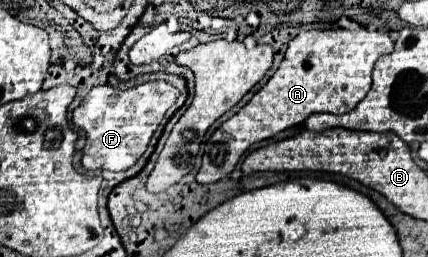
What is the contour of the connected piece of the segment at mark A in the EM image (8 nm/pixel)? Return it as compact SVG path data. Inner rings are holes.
M359 27L357 31L313 29L297 33L297 37L289 41L287 53L275 75L205 143L197 181L215 183L227 177L253 143L295 127L313 113L349 113L355 109L371 89L371 71L375 61L391 51L393 41L387 31L369 31Z

